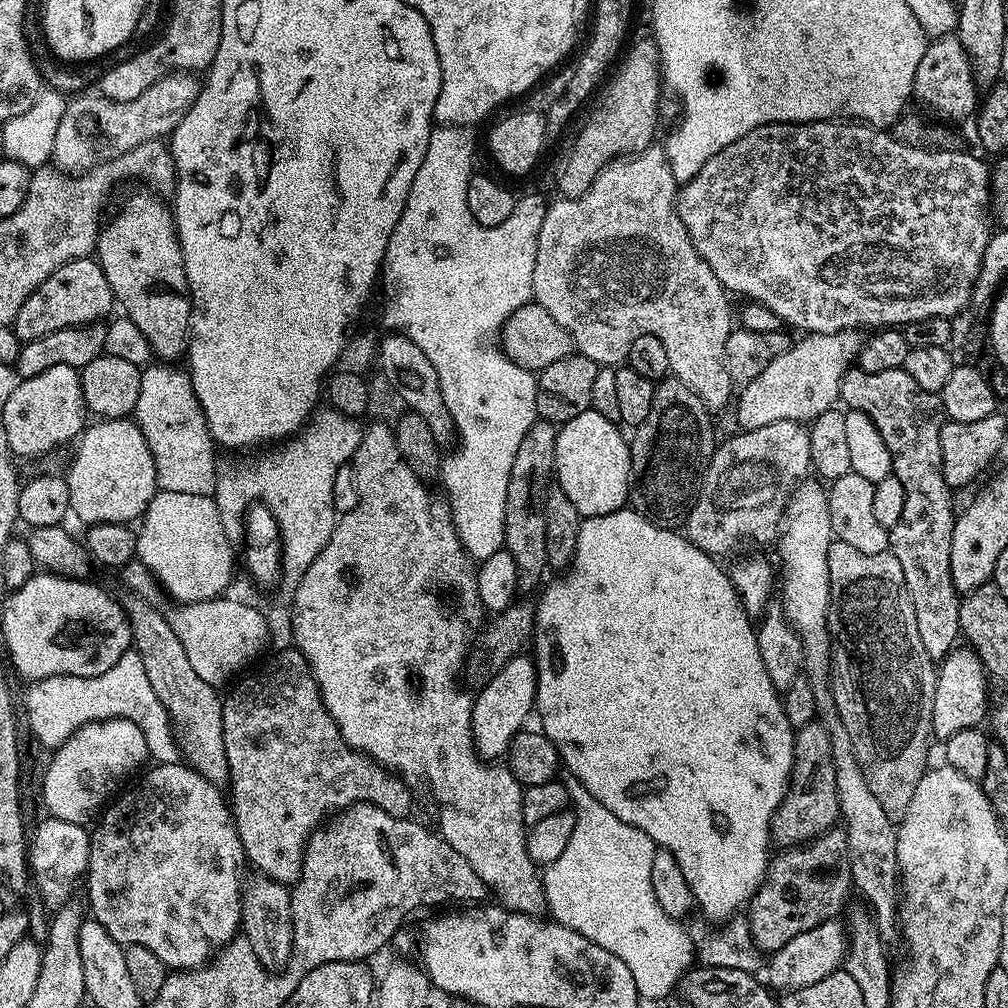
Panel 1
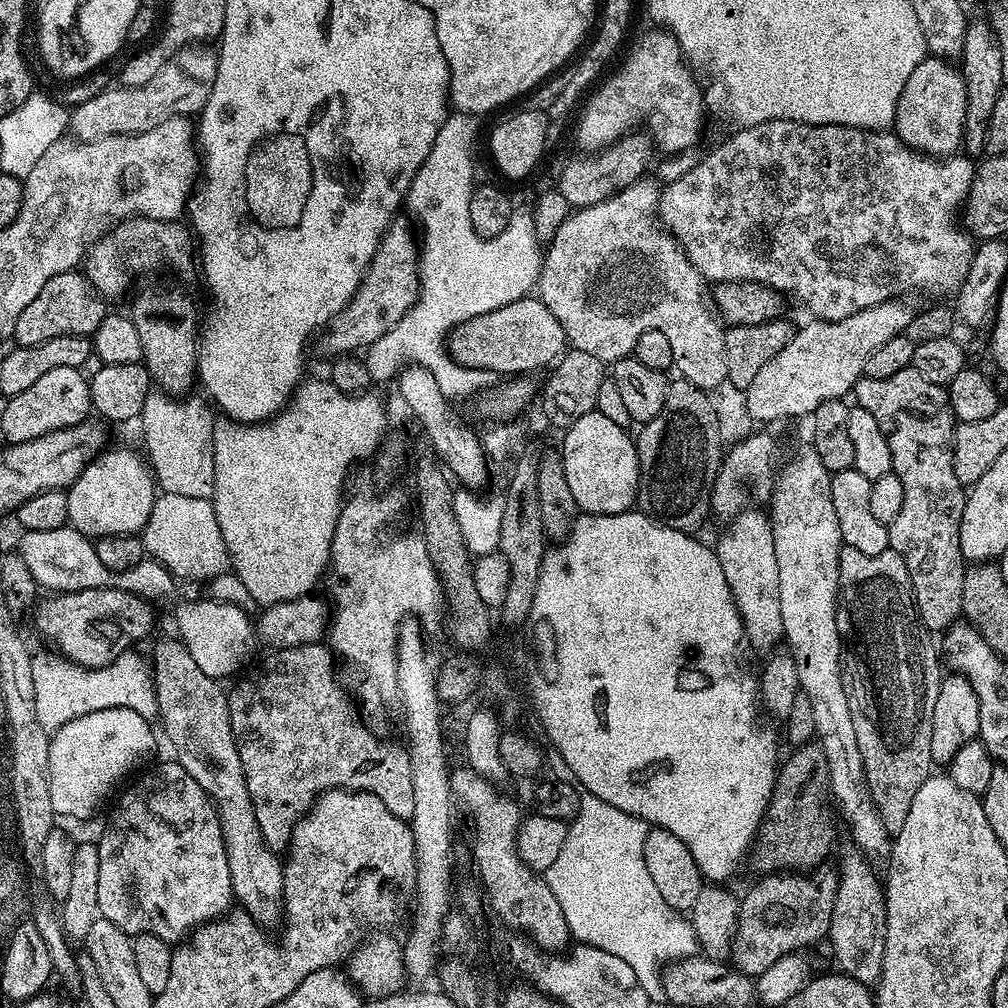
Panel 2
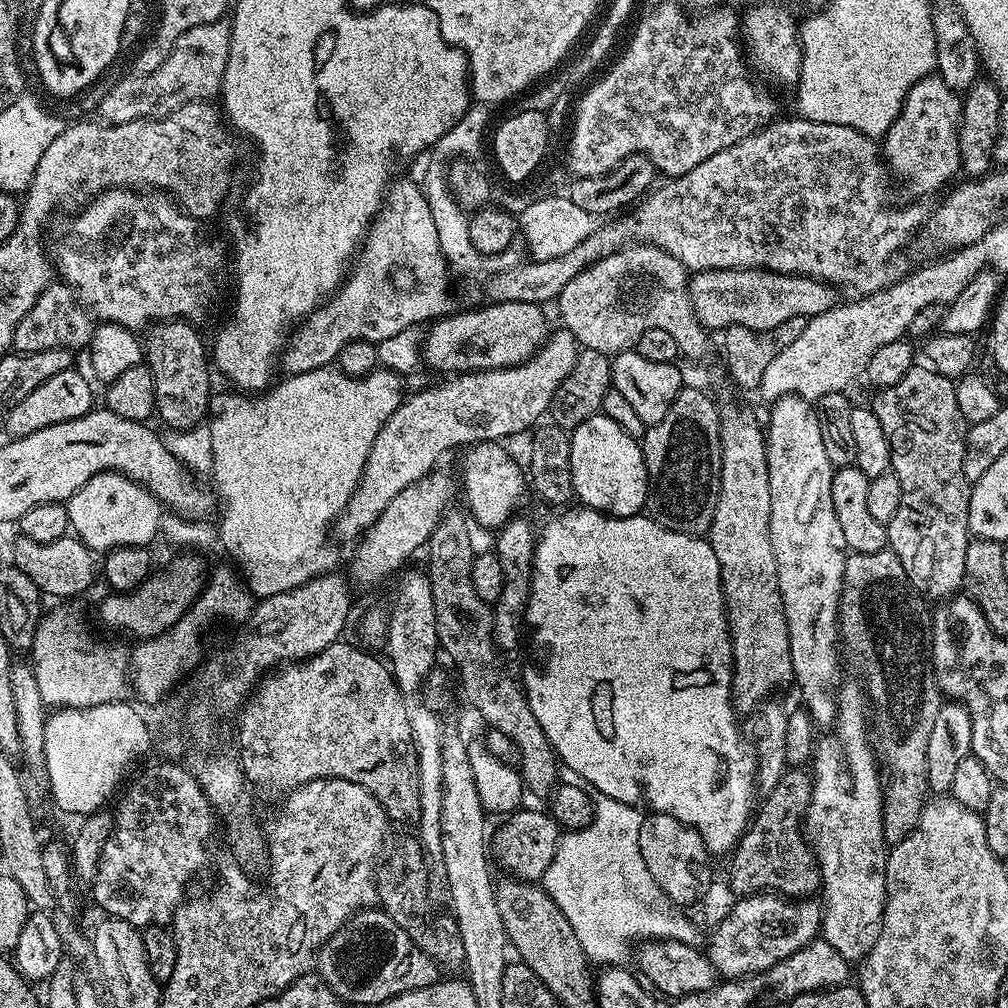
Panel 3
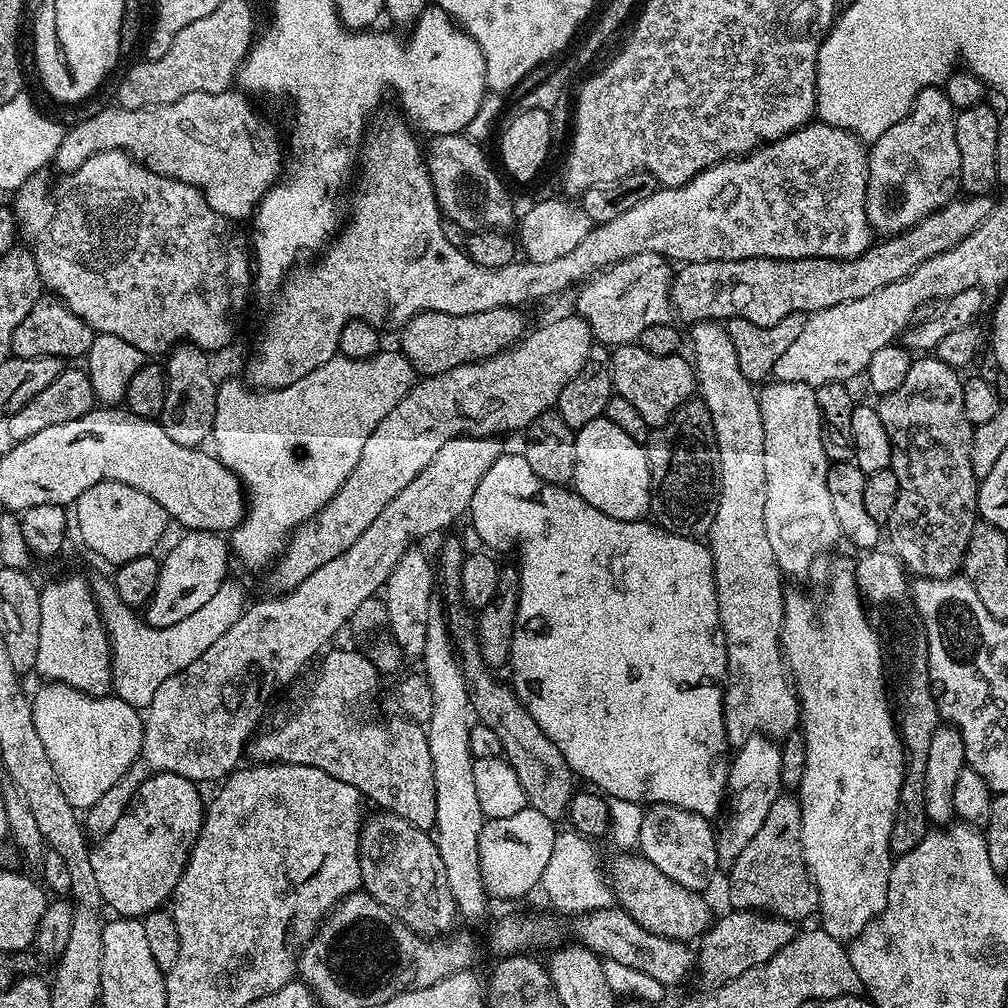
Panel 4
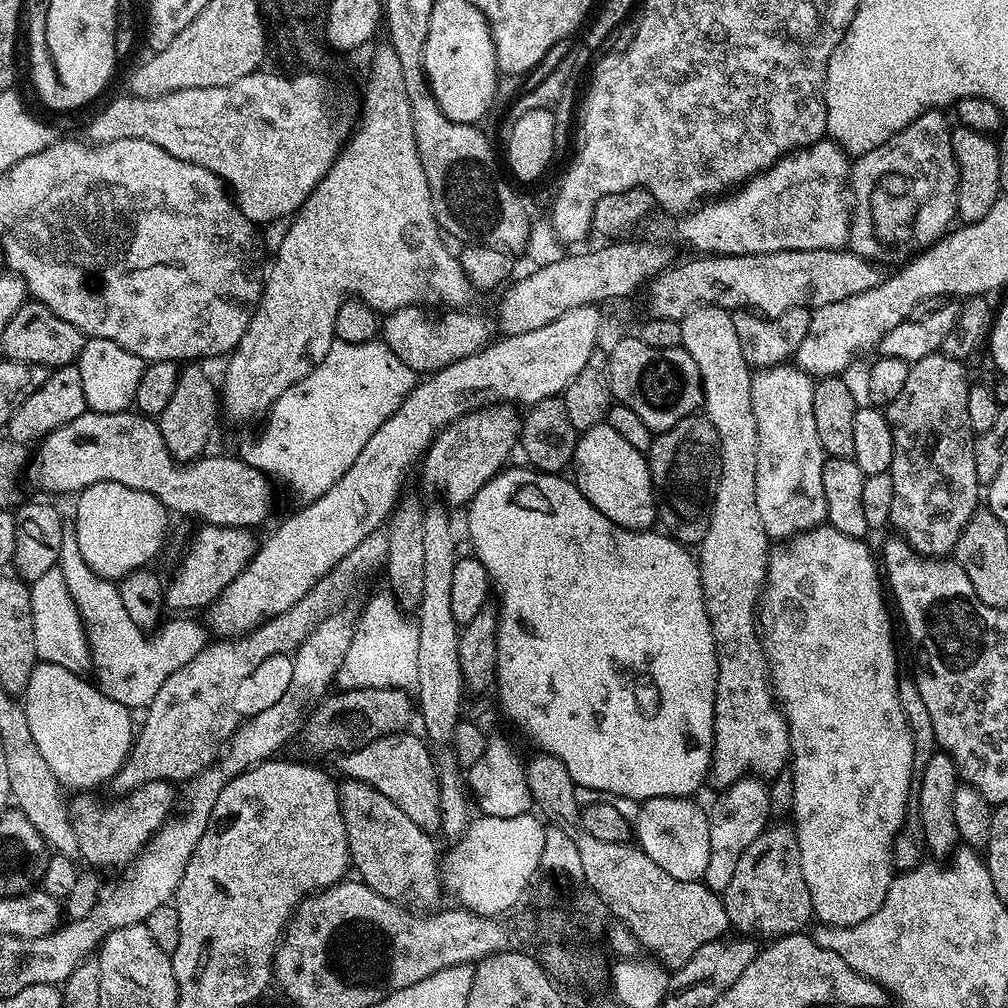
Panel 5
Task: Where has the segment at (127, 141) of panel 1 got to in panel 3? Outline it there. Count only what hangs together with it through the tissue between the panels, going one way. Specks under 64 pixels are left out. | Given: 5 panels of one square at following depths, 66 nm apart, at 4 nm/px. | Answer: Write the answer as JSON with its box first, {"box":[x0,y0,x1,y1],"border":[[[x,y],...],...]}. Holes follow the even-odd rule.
{"box":[98,20,231,124],"border":[[[224,20],[186,30],[170,50],[166,62],[150,74],[131,74],[117,79],[114,90],[102,98],[98,116],[106,124],[125,124],[135,120],[154,120],[169,116],[184,104],[208,102],[219,97],[222,78],[226,74],[226,58],[230,54],[231,27]]]}

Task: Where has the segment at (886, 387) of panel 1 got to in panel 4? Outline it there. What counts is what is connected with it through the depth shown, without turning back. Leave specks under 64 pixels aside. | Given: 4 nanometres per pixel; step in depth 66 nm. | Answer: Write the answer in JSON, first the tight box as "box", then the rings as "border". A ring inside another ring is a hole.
{"box":[878,354,978,580],"border":[[[924,354],[913,359],[910,374],[906,374],[902,386],[890,394],[879,397],[878,411],[882,426],[890,438],[892,447],[892,473],[898,478],[898,502],[890,510],[886,536],[892,539],[891,551],[913,577],[925,580],[947,580],[961,571],[972,532],[978,527],[976,490],[978,478],[970,462],[974,425],[962,410],[964,380],[955,368],[937,360],[935,355]]]}

